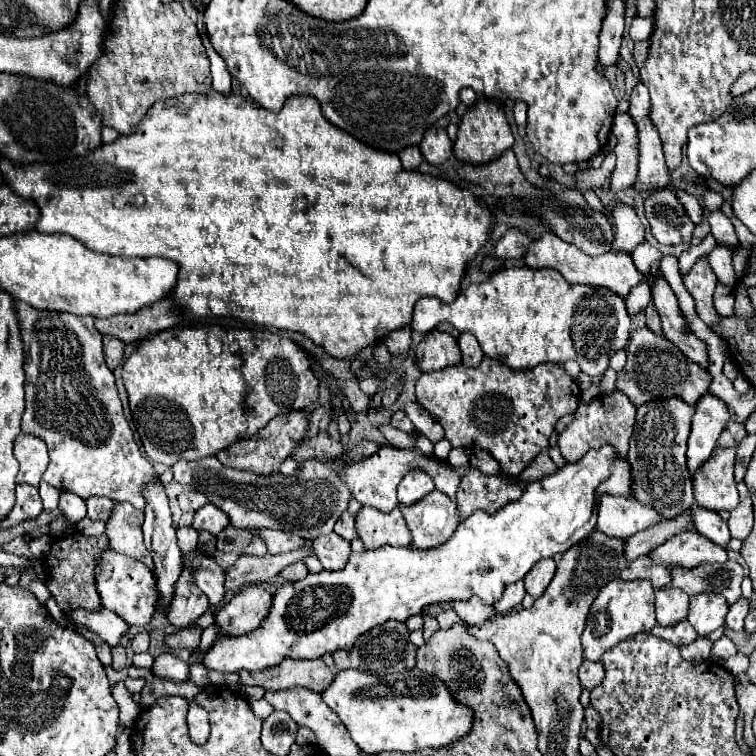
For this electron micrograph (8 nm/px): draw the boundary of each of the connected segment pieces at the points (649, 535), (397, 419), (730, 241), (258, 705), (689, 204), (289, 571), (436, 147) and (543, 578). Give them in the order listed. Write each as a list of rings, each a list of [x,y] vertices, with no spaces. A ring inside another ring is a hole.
[[[684,511],[680,519],[670,519],[668,523],[660,523],[660,527],[648,527],[648,531],[638,531],[632,535],[626,543],[626,559],[634,561],[640,555],[648,555],[652,547],[660,547],[660,543],[666,543],[676,533],[684,533],[690,529],[692,513]]]
[[[398,411],[398,413],[392,415],[392,427],[400,429],[400,431],[404,431],[404,433],[408,433],[408,435],[412,435],[412,431],[416,433],[416,427],[412,425],[412,421],[406,417],[404,411]]]
[[[719,211],[711,212],[707,221],[710,225],[712,235],[716,237],[718,245],[738,245],[738,237],[734,233],[732,221]]]
[[[260,699],[260,701],[252,701],[250,703],[250,707],[252,707],[252,713],[258,717],[258,719],[266,719],[274,709],[272,709],[272,705],[266,701],[266,699]]]
[[[678,191],[678,199],[680,199],[680,203],[684,205],[684,209],[686,209],[688,217],[690,217],[690,219],[692,219],[694,223],[700,223],[700,215],[702,215],[702,207],[700,207],[698,199],[690,197],[690,195],[688,195],[688,193],[684,193],[684,191]]]
[[[302,561],[298,563],[292,563],[290,567],[286,567],[284,571],[280,571],[280,577],[286,579],[286,581],[298,581],[298,579],[304,579],[308,575],[308,569]]]
[[[430,127],[424,133],[424,139],[420,143],[420,151],[422,151],[424,159],[432,165],[440,165],[446,159],[450,159],[452,157],[452,141],[450,141],[446,129]]]
[[[540,559],[540,563],[536,563],[532,567],[532,571],[528,571],[528,575],[524,577],[526,593],[532,595],[534,599],[538,599],[550,585],[550,581],[554,579],[554,573],[556,573],[554,559]]]

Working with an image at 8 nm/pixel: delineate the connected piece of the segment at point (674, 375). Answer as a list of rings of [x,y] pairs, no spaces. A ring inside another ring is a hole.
[[[642,327],[632,333],[632,339],[626,347],[626,367],[618,373],[616,387],[630,397],[630,401],[640,407],[652,399],[666,399],[666,397],[680,397],[688,405],[694,405],[710,387],[712,375],[704,371],[704,367],[696,367],[692,359],[688,359],[678,347],[672,347],[668,339],[654,335],[650,329]]]

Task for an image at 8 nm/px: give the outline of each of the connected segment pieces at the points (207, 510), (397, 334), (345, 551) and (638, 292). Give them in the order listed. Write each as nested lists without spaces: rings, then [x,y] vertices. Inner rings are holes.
[[[206,503],[204,507],[200,507],[196,513],[194,513],[194,519],[192,519],[192,527],[196,531],[208,531],[212,535],[218,535],[224,527],[228,527],[228,515],[224,511],[220,511],[218,507],[214,507],[212,503]]]
[[[410,325],[396,329],[384,339],[384,344],[392,355],[404,355],[408,352],[412,342],[412,330]]]
[[[334,531],[328,535],[320,535],[320,539],[314,539],[310,543],[314,555],[320,559],[322,567],[332,571],[332,569],[342,569],[348,561],[350,551],[350,543],[346,539],[340,539],[340,535],[336,535]]]
[[[640,283],[632,289],[632,293],[626,299],[626,307],[628,307],[630,317],[636,317],[638,313],[642,313],[650,303],[652,303],[650,287],[647,283]]]

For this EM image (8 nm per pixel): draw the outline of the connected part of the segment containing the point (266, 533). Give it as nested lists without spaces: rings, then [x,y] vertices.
[[[262,529],[262,531],[250,531],[252,535],[264,539],[268,553],[276,555],[276,553],[288,553],[288,551],[296,551],[298,547],[306,545],[306,539],[292,535],[292,533],[284,533],[284,531],[274,531],[274,529]]]

